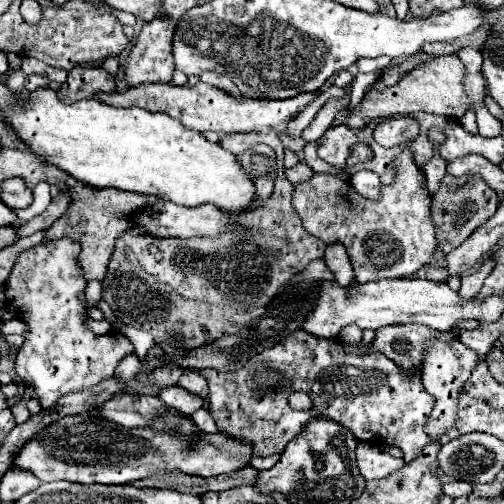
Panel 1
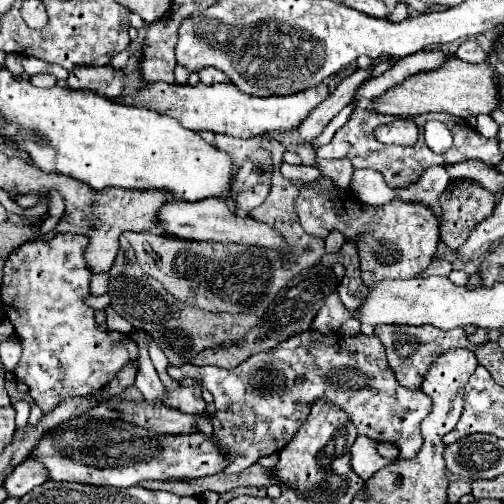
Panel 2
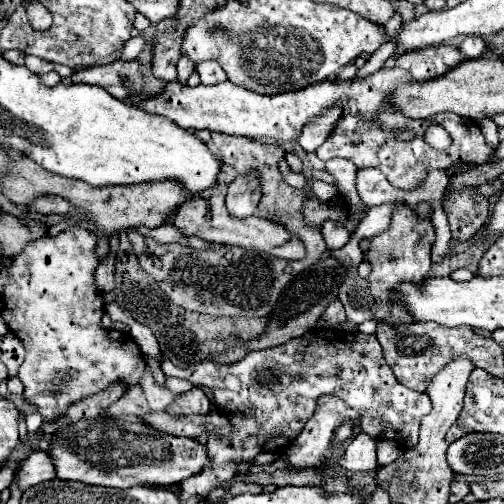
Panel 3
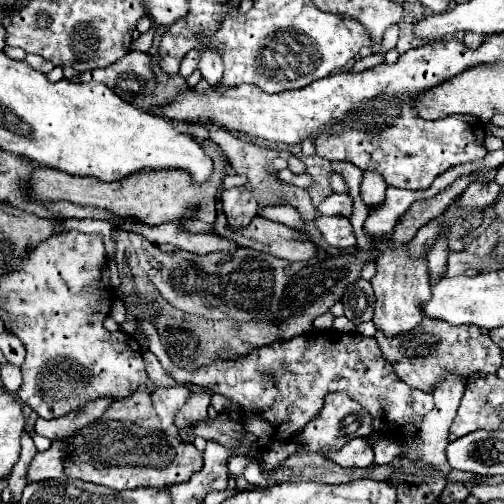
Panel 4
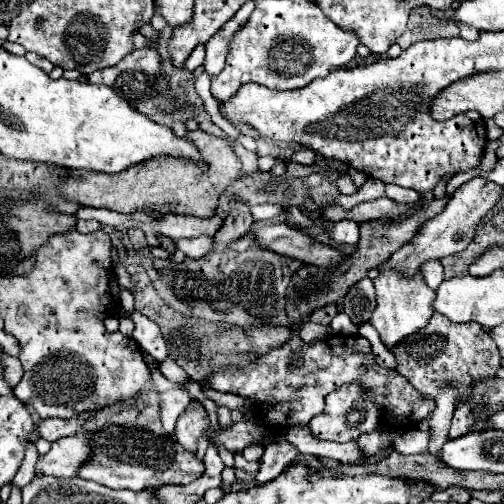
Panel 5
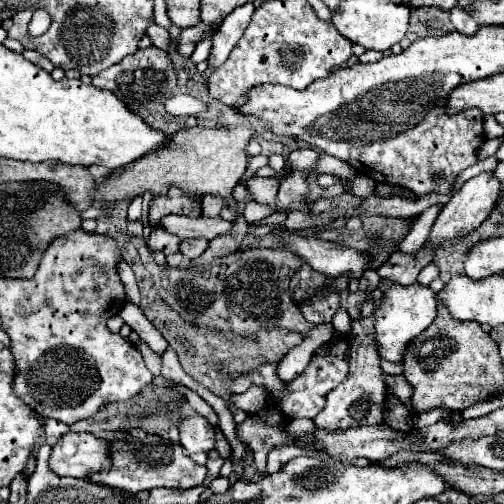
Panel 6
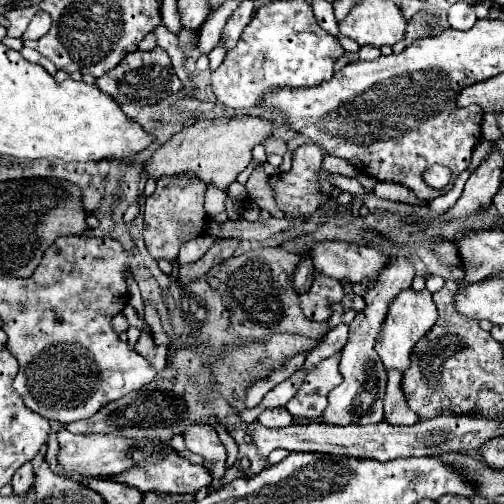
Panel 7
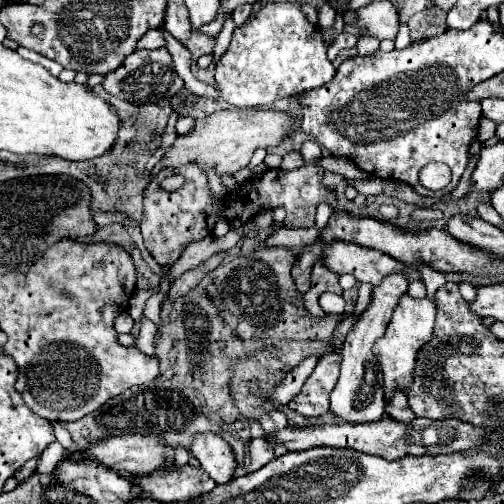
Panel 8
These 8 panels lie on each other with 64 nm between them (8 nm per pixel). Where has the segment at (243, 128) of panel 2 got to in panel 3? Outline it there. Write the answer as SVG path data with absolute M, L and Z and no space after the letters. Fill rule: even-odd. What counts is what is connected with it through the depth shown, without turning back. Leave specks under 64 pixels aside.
M440 44L440 46L432 46L432 48L420 48L416 52L406 52L402 56L396 58L396 64L392 68L380 68L378 72L370 74L368 78L364 80L324 80L320 84L312 84L308 88L302 88L302 90L294 90L294 92L284 92L284 94L256 94L248 88L242 88L242 86L236 86L232 82L222 82L222 84L214 84L214 86L204 86L204 84L198 84L196 88L190 88L186 84L180 84L180 82L172 82L164 88L164 92L156 98L148 98L144 100L144 110L146 112L152 112L152 114L160 114L160 116L166 116L170 118L172 122L176 122L180 128L186 128L186 130L200 130L200 128L208 128L208 130L214 130L214 132L224 132L224 134L232 134L232 136L248 136L248 138L276 138L276 140L298 140L304 124L308 124L312 118L324 114L332 104L340 106L342 108L342 116L338 118L334 130L328 134L328 138L324 140L324 144L316 150L316 156L320 160L330 160L330 158L346 158L350 162L354 162L358 168L378 168L382 170L382 174L386 176L386 180L394 186L394 188L400 188L400 190L414 190L418 186L422 186L422 182L426 180L426 174L430 170L448 170L452 166L458 166L458 164L468 164L468 162L476 162L476 164L490 164L492 162L492 148L484 142L484 136L480 132L480 126L478 122L474 120L464 120L456 114L440 114L436 116L434 120L414 120L414 118L408 118L404 116L402 112L396 112L394 106L388 102L391 90L394 90L400 84L410 84L410 82L428 82L428 80L434 80L434 78L440 78L444 76L450 68L456 68L458 64L466 62L468 58L460 52L460 48L456 46L450 46L450 44ZM436 122L440 124L452 138L452 144L444 150L444 152L438 152L434 150L424 134L428 130L428 126ZM400 130L412 130L414 136L412 140L404 142L404 140L396 140L394 134L400 132Z

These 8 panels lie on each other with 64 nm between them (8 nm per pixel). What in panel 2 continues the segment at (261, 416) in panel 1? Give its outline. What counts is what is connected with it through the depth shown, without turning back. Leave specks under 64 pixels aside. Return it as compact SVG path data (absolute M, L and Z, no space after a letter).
M306 330L268 352L252 354L248 360L244 360L232 370L224 370L216 366L194 366L194 364L184 364L176 368L170 364L166 372L176 380L192 378L202 386L206 386L206 390L214 396L216 412L212 414L212 424L214 424L212 440L216 440L224 456L228 456L228 466L224 468L224 474L238 474L244 468L252 466L258 458L280 452L298 432L302 422L308 418L312 410L312 402L316 402L316 398L332 400L332 404L348 412L354 426L358 428L358 434L368 436L376 442L396 444L402 458L412 458L420 450L420 442L422 442L420 423L427 413L430 413L432 406L432 400L422 390L408 390L398 384L384 356L384 346L374 334L340 336L340 332L322 334L316 330Z

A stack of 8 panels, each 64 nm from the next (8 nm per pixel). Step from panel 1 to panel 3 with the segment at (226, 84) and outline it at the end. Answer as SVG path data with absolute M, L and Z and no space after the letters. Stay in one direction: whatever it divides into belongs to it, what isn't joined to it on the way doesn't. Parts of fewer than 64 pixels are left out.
M214 60L198 62L196 70L198 70L200 78L202 78L202 84L216 84L216 82L224 82L226 80L226 74L222 72L220 64L214 62Z

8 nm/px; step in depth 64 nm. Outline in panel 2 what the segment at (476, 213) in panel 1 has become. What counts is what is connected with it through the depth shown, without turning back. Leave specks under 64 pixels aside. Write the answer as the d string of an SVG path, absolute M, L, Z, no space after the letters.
M452 180L448 184L448 188L444 190L444 194L440 196L440 204L442 204L440 238L450 250L456 250L456 248L460 248L460 244L464 244L464 240L468 238L472 228L480 220L486 220L492 214L496 200L494 200L494 194L480 188L480 184L476 180Z

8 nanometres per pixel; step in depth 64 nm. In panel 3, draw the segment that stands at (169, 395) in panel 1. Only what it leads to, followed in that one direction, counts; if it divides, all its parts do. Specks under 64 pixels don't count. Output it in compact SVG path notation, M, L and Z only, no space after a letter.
M194 388L190 392L180 394L180 398L168 408L168 412L176 418L190 416L190 414L208 414L210 412L210 400L200 388Z

